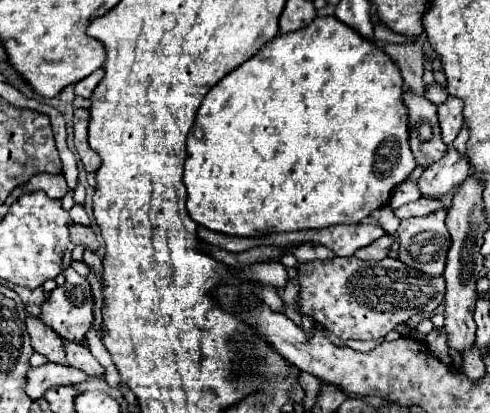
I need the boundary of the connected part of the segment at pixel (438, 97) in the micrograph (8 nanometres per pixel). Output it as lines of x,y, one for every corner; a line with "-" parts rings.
439,84
427,86
427,98
429,98
433,104
441,104
447,96
449,96
449,94
447,94
447,90
445,90
443,86
439,86

